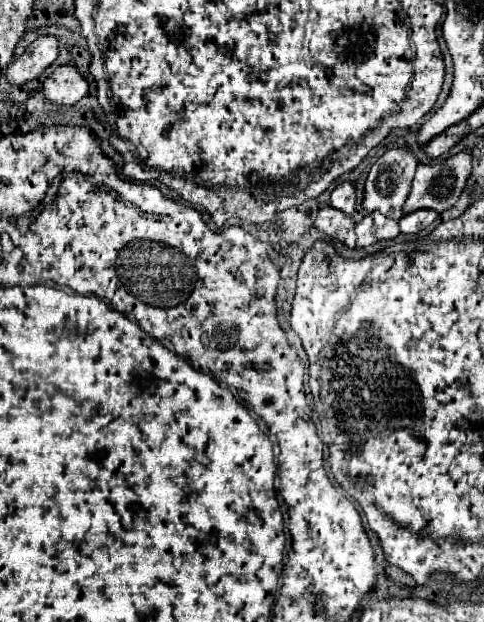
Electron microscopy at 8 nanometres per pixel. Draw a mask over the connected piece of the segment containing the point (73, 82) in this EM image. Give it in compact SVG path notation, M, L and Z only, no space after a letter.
M73 65L57 67L45 81L43 81L43 95L47 101L55 105L75 105L83 99L89 91L87 81Z

